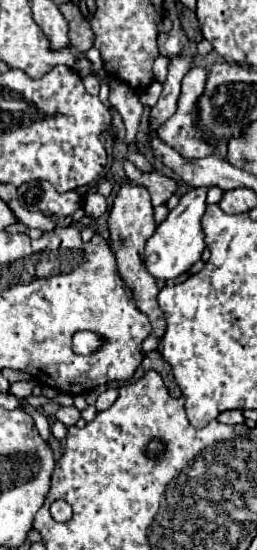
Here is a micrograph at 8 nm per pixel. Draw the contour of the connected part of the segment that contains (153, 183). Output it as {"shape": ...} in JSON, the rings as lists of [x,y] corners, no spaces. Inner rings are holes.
{"shape":[[[130,160],[124,162],[124,170],[126,170],[126,176],[134,184],[140,184],[140,186],[146,186],[148,188],[148,192],[152,196],[152,206],[164,204],[178,190],[178,182],[174,178],[168,178],[168,176],[160,174],[158,170],[144,172],[144,170],[136,168]]]}

